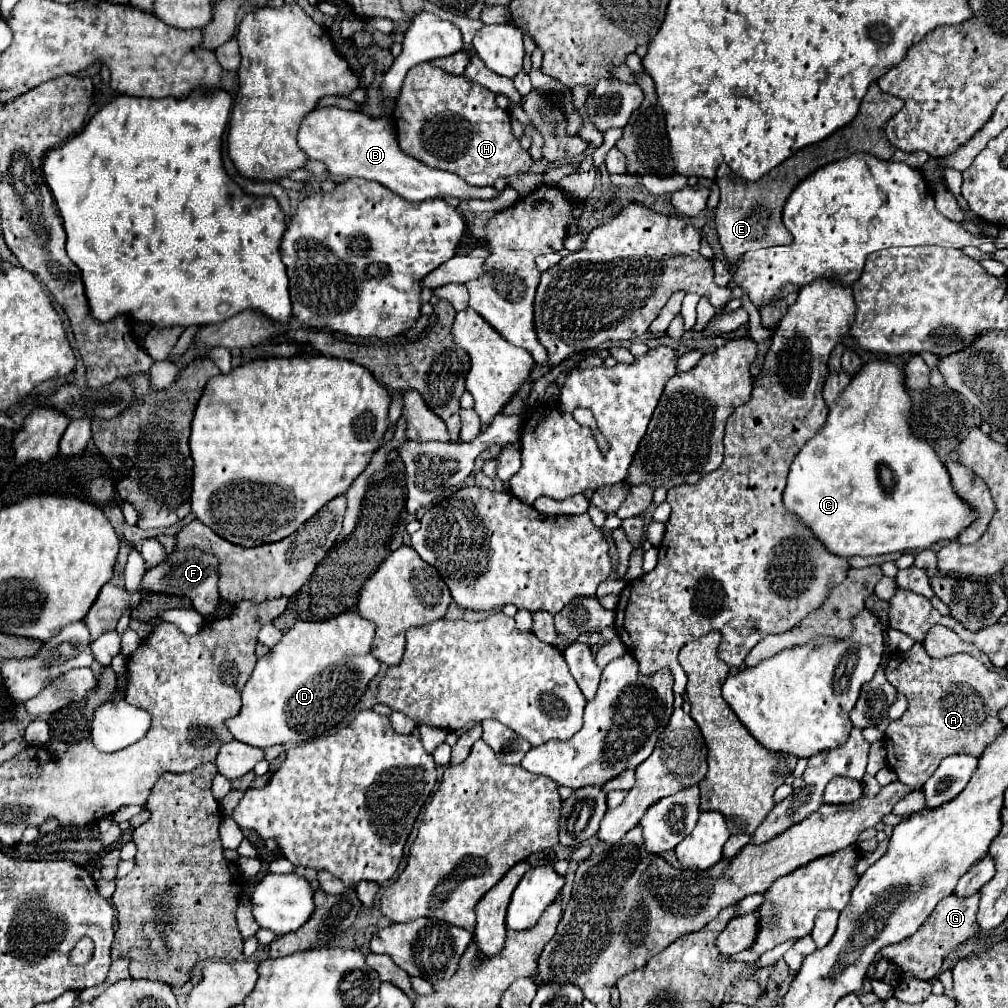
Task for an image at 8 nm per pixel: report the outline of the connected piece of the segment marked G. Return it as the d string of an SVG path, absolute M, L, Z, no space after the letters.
M974 892L974 896L970 896L970 898L962 898L956 894L944 898L942 902L938 902L938 906L934 908L934 912L928 916L928 920L924 922L924 926L918 932L904 938L902 942L896 942L896 944L882 948L880 954L888 962L894 962L900 974L912 974L918 980L936 978L940 974L942 958L950 950L950 946L962 944L964 940L978 934L978 928L976 928L978 902L980 902L980 892Z

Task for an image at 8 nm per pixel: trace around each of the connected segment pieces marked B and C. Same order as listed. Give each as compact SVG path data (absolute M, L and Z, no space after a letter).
M316 106L310 114L306 114L306 118L302 118L296 140L302 152L310 160L324 162L332 176L342 176L342 178L358 176L358 178L374 180L394 190L406 200L422 202L422 200L446 198L446 196L452 196L458 200L472 200L472 198L490 200L498 194L498 190L492 186L484 186L484 188L470 186L468 182L462 182L458 174L430 168L420 160L416 160L414 156L408 156L406 152L402 152L402 148L396 142L392 120L386 114L380 118L372 118L362 112L344 110L338 106Z
M892 362L866 364L846 388L844 400L846 406L830 406L824 428L792 462L784 490L786 510L802 518L830 554L842 558L924 550L934 542L958 538L976 514L952 492L950 474L936 452L912 436L908 426L912 402L904 388L902 370Z

